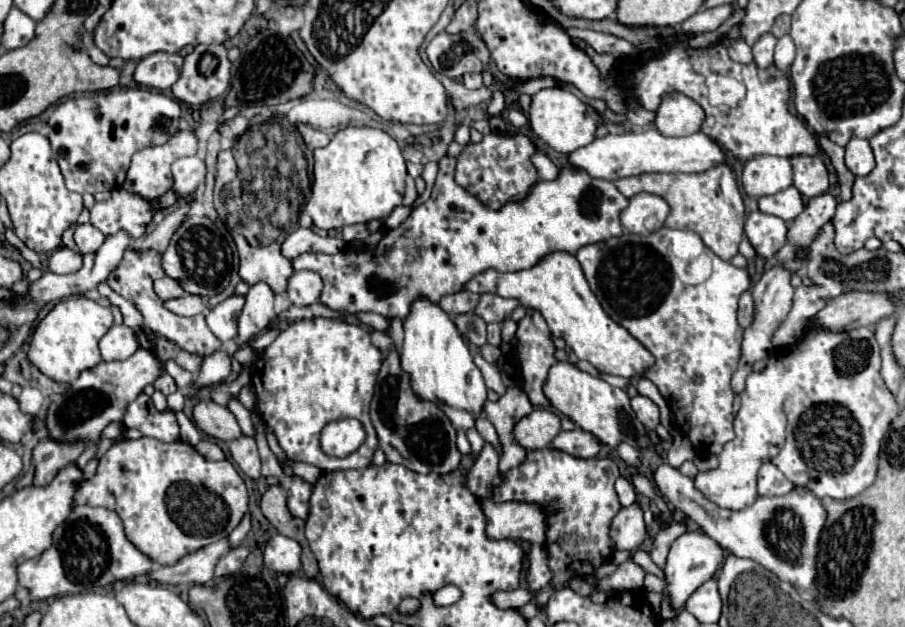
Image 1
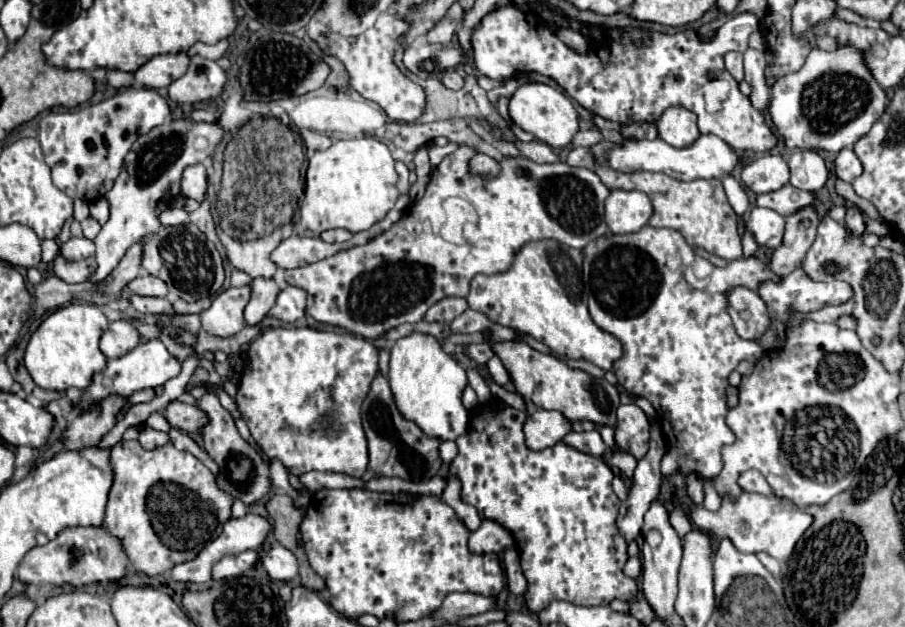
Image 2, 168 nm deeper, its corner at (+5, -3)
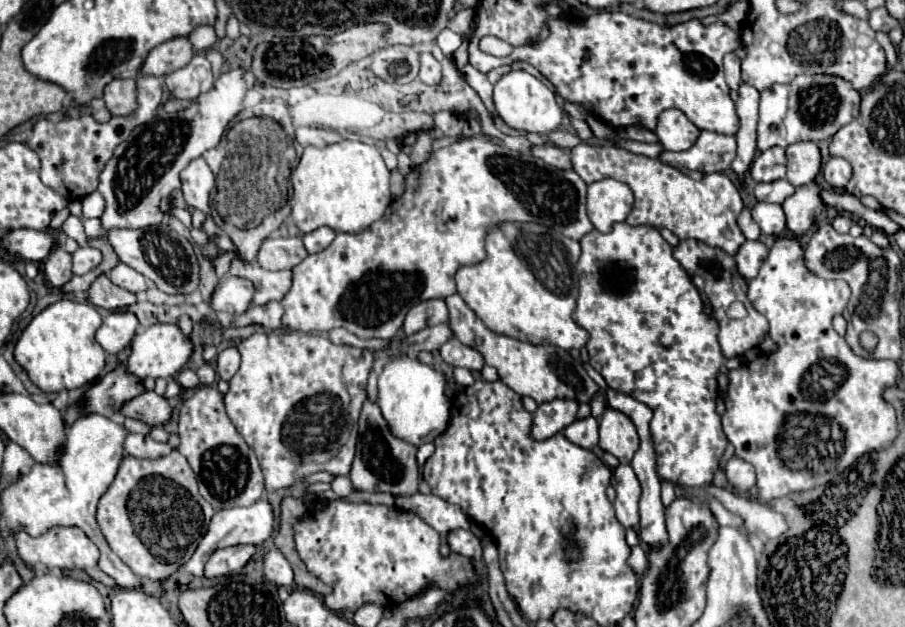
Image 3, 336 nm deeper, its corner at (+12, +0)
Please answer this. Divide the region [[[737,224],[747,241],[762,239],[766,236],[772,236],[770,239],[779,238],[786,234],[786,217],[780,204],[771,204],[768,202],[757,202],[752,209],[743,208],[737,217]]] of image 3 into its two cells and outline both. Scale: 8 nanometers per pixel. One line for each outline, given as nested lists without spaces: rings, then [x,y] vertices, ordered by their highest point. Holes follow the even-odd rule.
[[[757,202],[750,209],[754,222],[760,227],[762,237],[779,238],[786,234],[786,217],[780,204]]]
[[[743,208],[740,215],[737,217],[737,224],[742,234],[744,234],[747,241],[762,239],[760,227],[751,216],[750,209]]]

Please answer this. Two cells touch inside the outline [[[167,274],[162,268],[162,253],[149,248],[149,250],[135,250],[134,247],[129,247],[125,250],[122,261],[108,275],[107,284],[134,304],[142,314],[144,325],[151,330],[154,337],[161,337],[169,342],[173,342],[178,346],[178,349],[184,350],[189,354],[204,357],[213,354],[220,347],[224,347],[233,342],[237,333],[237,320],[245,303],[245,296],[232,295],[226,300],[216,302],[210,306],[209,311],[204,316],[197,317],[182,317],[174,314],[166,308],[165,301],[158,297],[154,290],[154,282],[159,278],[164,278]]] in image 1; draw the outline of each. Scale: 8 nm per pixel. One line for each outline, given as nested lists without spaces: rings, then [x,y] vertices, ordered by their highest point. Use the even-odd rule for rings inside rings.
[[[129,247],[125,250],[122,261],[111,271],[108,275],[107,284],[134,304],[142,314],[144,325],[151,330],[154,337],[161,337],[169,342],[173,342],[178,346],[178,349],[184,350],[189,354],[196,354],[196,356],[204,357],[213,354],[220,347],[225,345],[218,341],[214,333],[210,331],[204,316],[197,317],[182,317],[174,314],[166,308],[165,301],[158,297],[154,290],[154,282],[159,278],[164,278],[167,274],[162,268],[162,253],[149,248],[149,250],[135,250],[134,247]]]
[[[232,295],[226,300],[216,302],[210,306],[209,311],[204,314],[206,324],[218,341],[224,345],[233,342],[237,333],[237,320],[245,303],[245,296]]]

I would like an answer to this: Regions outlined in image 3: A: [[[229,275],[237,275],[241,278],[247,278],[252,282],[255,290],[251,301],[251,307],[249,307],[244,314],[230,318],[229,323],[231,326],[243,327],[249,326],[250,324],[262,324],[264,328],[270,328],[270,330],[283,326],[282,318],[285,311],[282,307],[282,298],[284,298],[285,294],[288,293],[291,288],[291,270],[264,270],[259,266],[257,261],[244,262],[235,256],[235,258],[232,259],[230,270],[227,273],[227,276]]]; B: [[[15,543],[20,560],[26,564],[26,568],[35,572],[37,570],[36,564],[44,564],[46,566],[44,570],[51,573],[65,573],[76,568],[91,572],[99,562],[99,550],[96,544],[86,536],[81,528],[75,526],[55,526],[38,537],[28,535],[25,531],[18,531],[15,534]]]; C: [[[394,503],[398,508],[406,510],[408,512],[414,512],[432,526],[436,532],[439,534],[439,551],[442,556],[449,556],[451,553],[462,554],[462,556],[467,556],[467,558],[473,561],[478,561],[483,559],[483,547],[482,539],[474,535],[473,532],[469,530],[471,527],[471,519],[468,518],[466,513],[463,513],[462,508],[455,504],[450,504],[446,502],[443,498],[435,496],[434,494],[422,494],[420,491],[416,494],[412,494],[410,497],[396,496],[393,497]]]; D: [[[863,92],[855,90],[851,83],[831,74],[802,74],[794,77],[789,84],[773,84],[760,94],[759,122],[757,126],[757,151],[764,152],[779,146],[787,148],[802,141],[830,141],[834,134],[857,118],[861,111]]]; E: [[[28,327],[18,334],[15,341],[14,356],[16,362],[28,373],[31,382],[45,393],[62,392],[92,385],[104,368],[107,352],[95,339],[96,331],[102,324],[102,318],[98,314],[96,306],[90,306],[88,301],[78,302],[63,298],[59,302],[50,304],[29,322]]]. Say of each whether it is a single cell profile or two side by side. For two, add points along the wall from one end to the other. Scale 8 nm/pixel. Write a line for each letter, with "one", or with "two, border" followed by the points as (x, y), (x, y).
A: two, border (281, 301), (271, 300), (251, 307)
B: one
C: two, border (468, 529), (454, 529), (447, 536), (447, 543), (451, 552)
D: one
E: one

